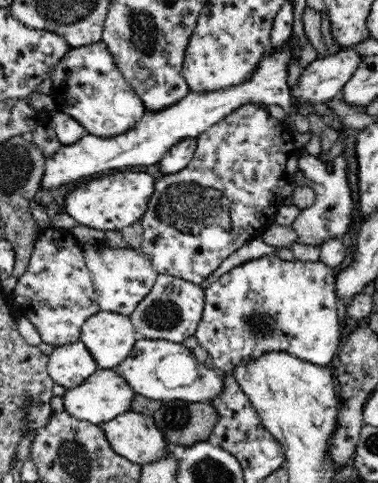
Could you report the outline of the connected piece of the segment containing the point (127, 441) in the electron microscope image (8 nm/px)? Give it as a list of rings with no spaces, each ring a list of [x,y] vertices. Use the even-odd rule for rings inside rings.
[[[130,410],[102,426],[112,450],[130,462],[145,465],[169,453],[153,415]]]

